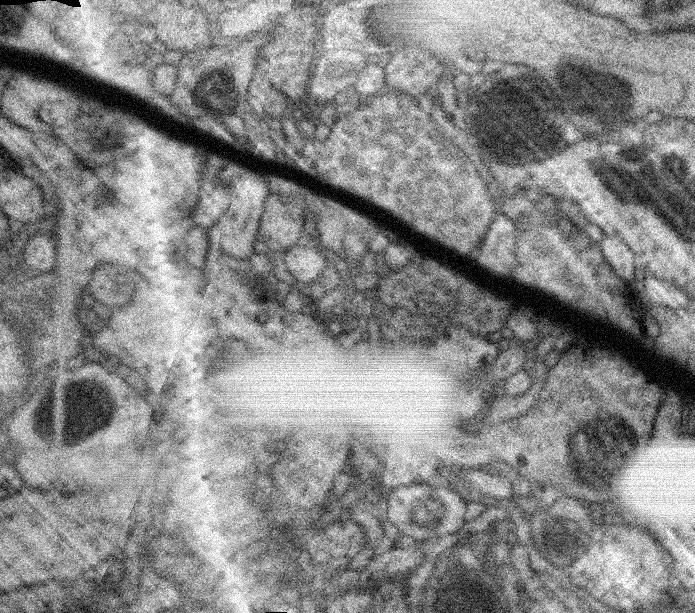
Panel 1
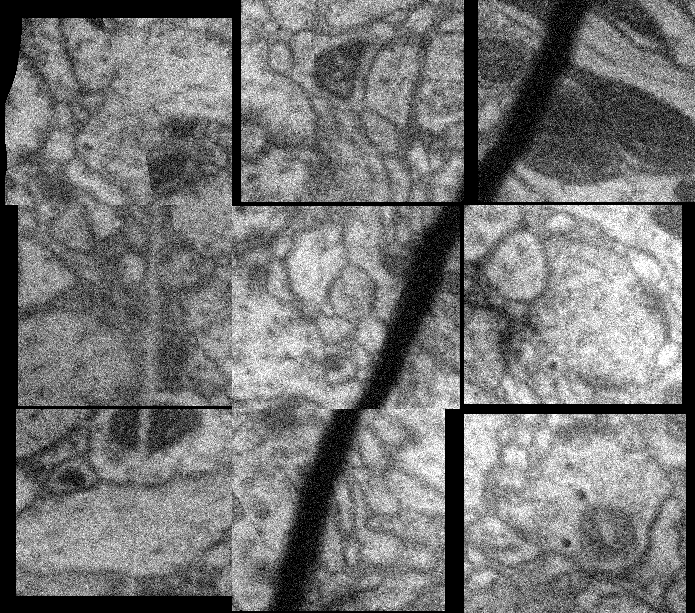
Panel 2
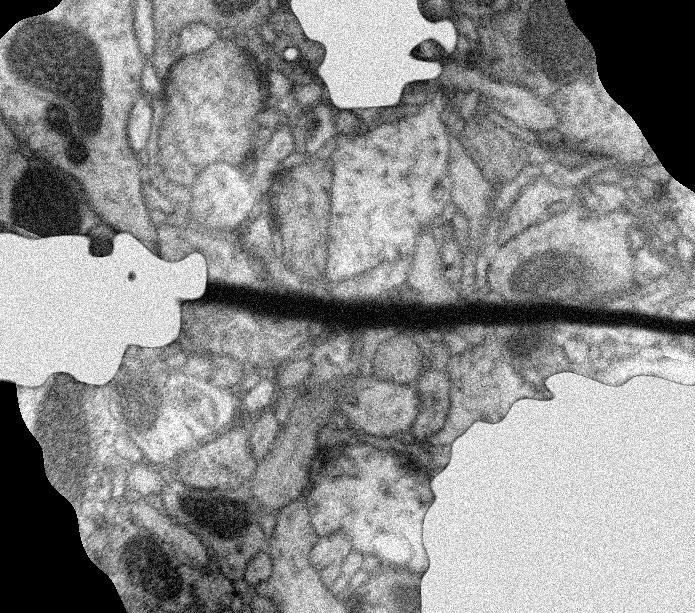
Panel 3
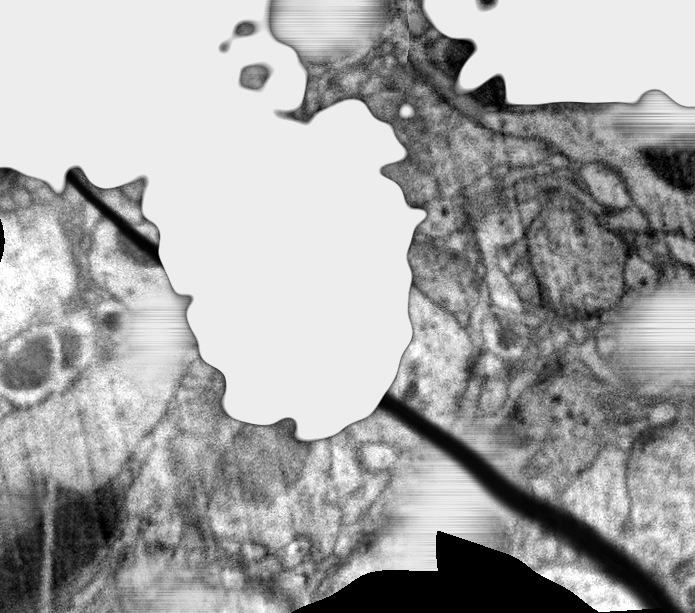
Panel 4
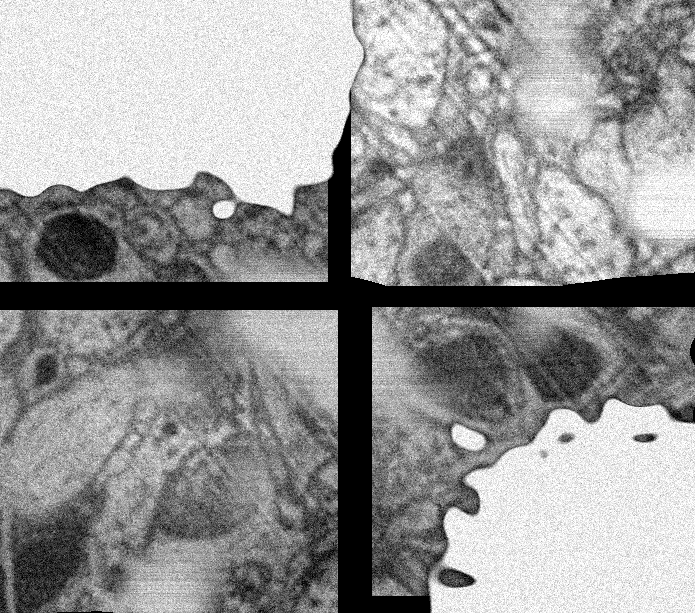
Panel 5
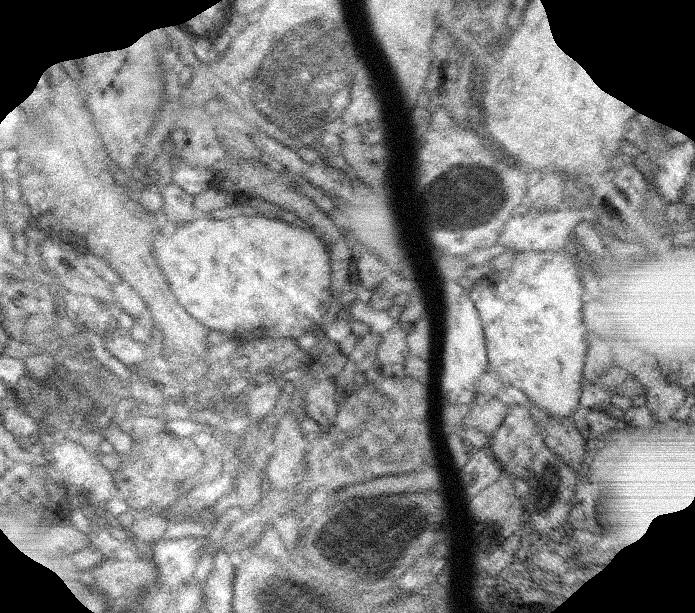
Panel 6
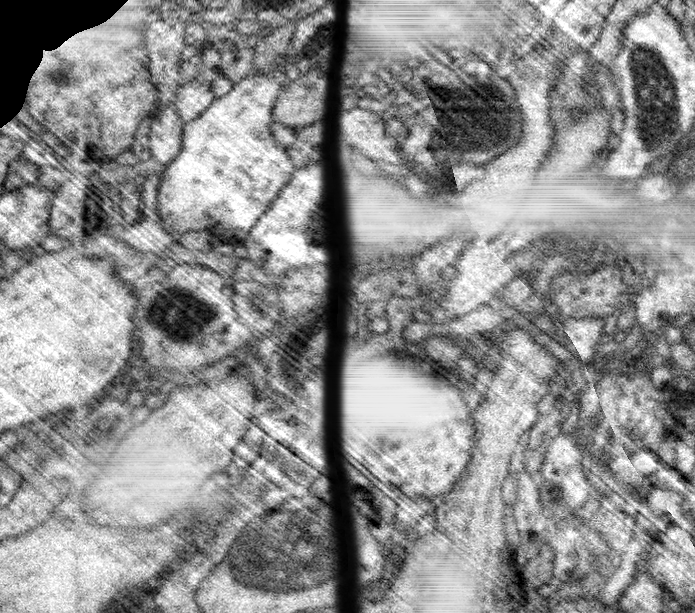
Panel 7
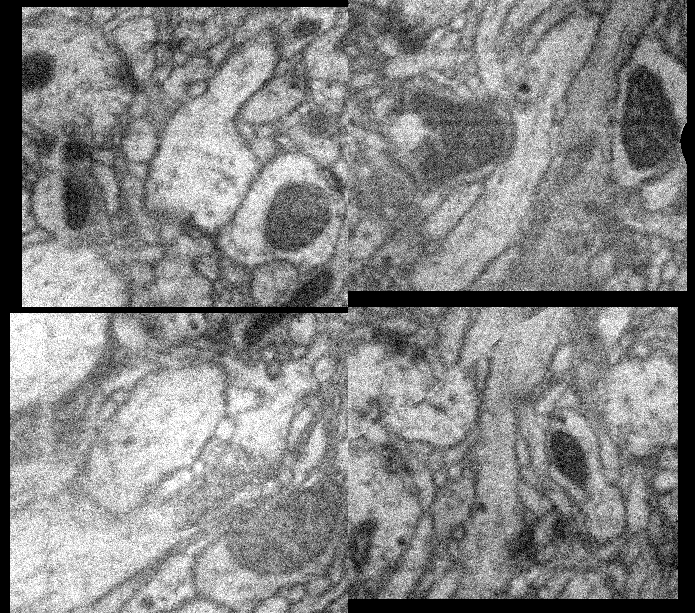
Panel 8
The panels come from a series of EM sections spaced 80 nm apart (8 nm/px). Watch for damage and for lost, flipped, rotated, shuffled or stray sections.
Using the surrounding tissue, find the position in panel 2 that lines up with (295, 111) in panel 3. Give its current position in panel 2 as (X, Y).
(550, 387)

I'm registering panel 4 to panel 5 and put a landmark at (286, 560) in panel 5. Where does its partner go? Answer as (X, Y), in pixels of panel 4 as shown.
(329, 539)

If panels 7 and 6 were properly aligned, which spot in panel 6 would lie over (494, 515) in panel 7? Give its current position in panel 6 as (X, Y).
(114, 263)

